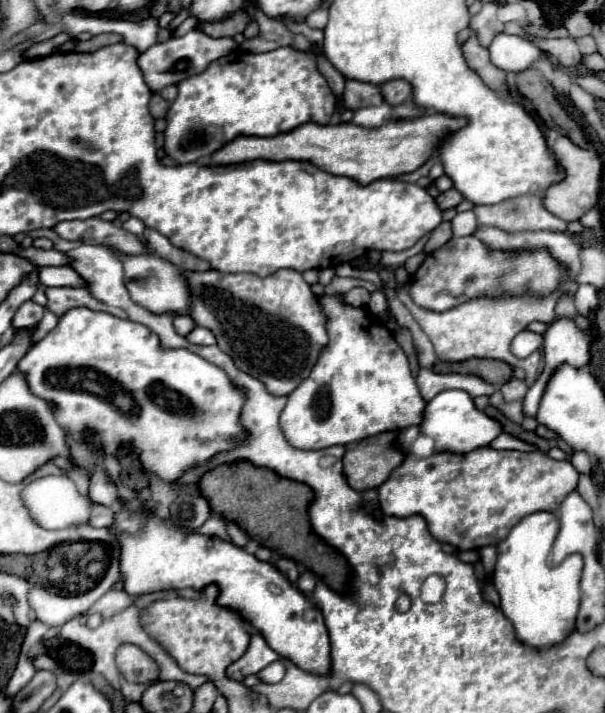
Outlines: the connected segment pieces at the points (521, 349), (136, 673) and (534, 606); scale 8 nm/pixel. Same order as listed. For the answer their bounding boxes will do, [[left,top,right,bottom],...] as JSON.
[[511,330,543,358],[117,646,159,684],[493,510,583,648]]

